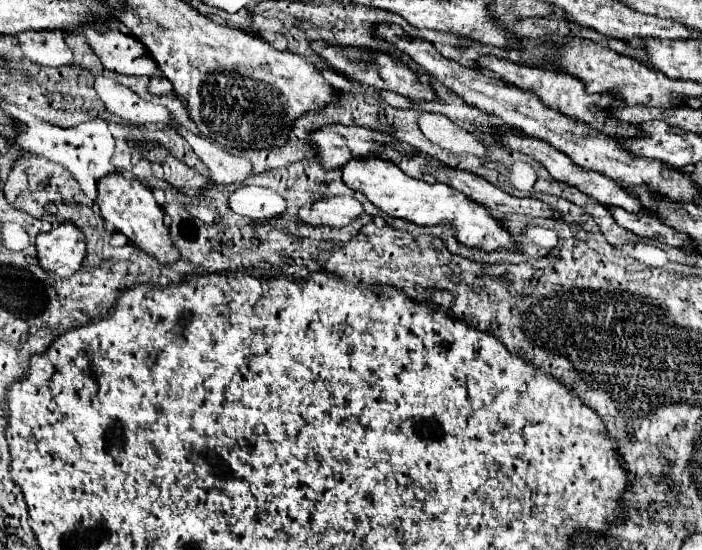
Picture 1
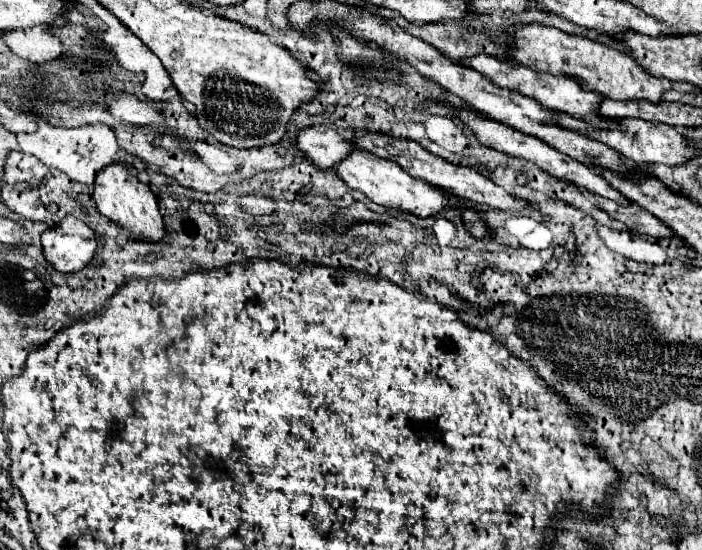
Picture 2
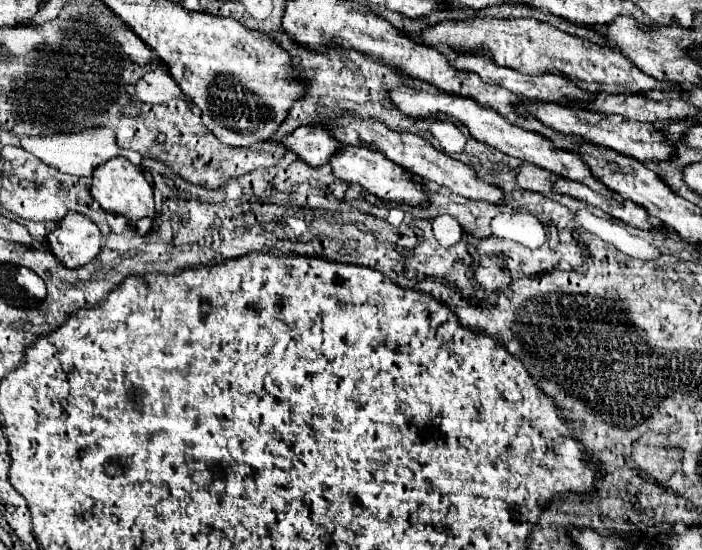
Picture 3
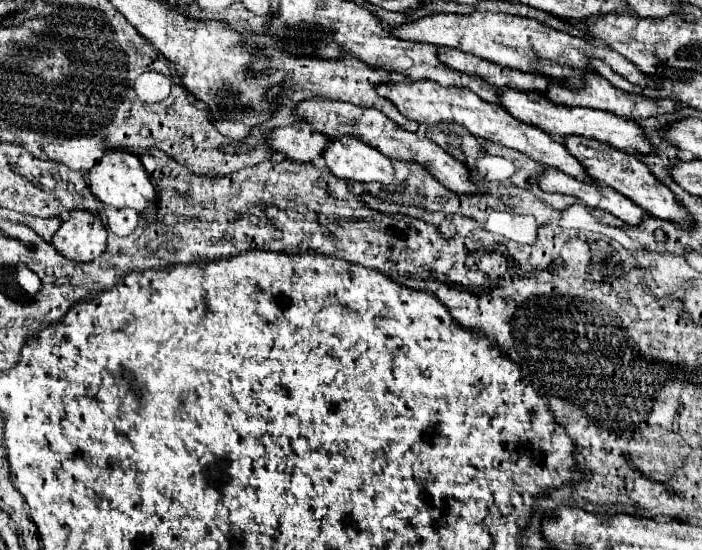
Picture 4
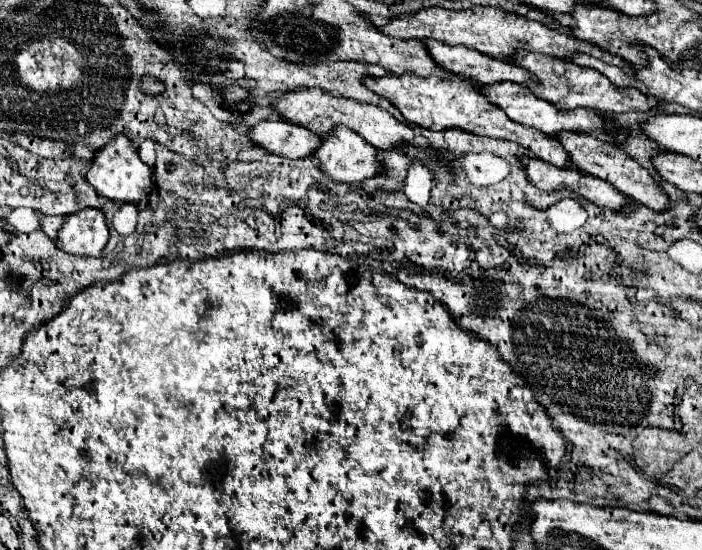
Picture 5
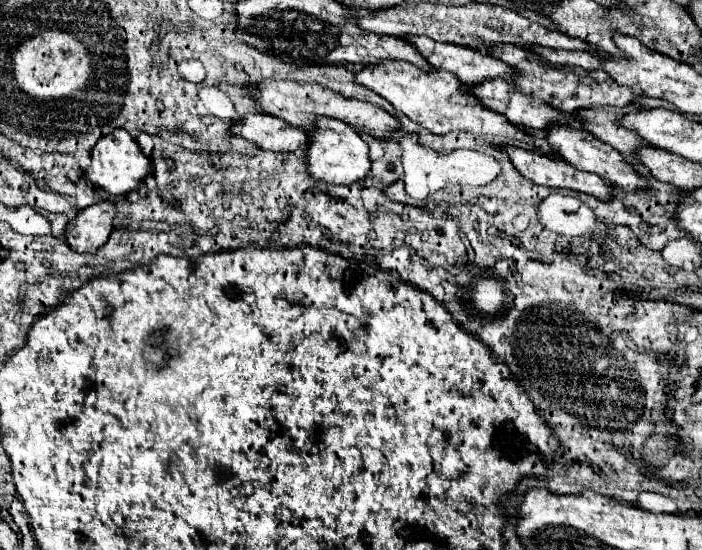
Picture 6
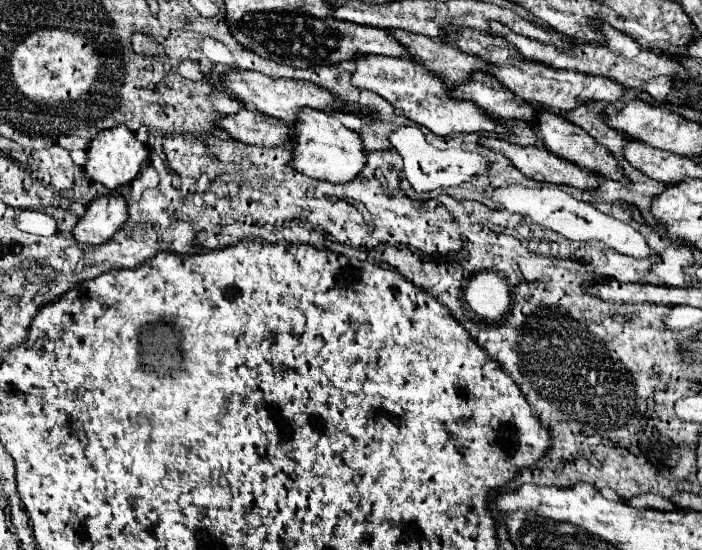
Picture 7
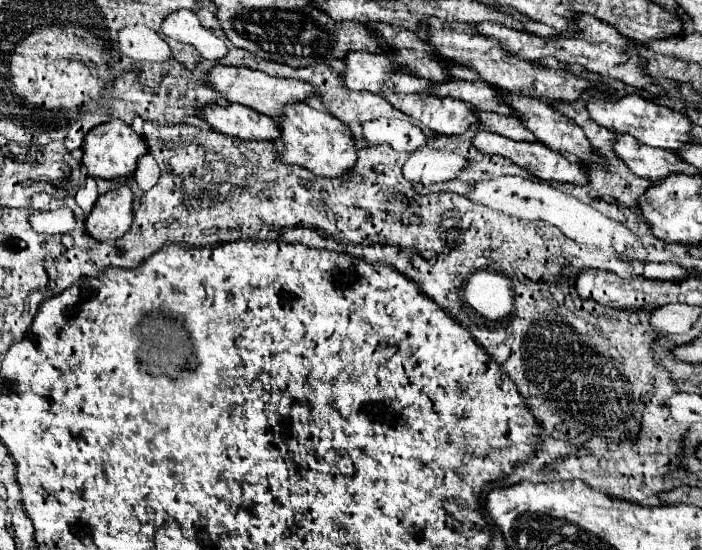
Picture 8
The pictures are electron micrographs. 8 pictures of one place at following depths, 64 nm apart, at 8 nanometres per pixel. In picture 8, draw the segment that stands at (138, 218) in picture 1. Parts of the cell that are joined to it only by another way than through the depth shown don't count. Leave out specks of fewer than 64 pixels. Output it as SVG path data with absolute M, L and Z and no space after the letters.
M112 118L106 124L98 124L84 136L84 156L82 164L88 168L88 174L94 178L104 178L104 180L114 180L118 176L130 176L136 170L136 160L146 154L148 146L144 144L144 138L138 136L128 124L122 120Z

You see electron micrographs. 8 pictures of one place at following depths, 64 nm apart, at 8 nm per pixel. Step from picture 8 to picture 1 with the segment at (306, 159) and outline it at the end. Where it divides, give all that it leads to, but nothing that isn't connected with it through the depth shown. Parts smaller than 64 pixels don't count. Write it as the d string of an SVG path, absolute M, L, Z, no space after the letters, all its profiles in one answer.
M368 156L368 158L352 158L342 166L342 180L348 188L362 192L374 206L384 210L390 216L410 220L414 224L422 226L432 226L438 222L454 222L458 232L456 238L458 242L466 246L476 246L486 252L496 250L496 248L510 248L512 238L508 232L498 224L496 218L492 218L484 206L464 198L460 192L452 190L446 184L428 184L424 180L410 178L404 174L394 162Z

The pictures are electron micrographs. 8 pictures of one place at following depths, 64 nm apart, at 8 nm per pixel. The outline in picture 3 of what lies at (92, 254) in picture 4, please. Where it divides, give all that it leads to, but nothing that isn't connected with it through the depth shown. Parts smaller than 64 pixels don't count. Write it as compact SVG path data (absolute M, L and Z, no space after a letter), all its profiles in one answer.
M68 212L58 222L58 228L48 234L52 254L56 254L68 268L88 264L100 254L102 232L100 228L80 212Z

